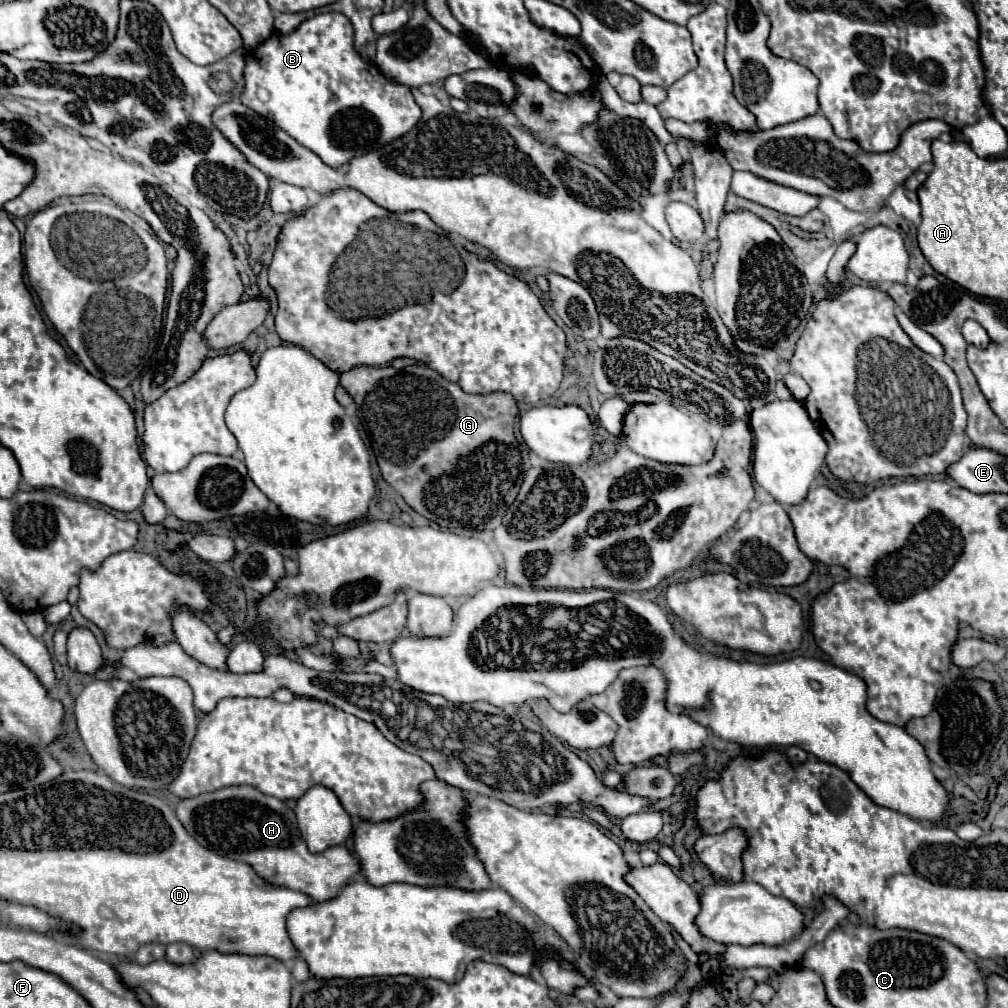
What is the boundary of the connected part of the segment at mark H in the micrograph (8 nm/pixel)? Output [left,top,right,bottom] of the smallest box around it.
[176,785,360,903]

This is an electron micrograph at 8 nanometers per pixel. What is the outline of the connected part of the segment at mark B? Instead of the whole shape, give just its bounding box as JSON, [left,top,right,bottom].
[240,13,422,169]

